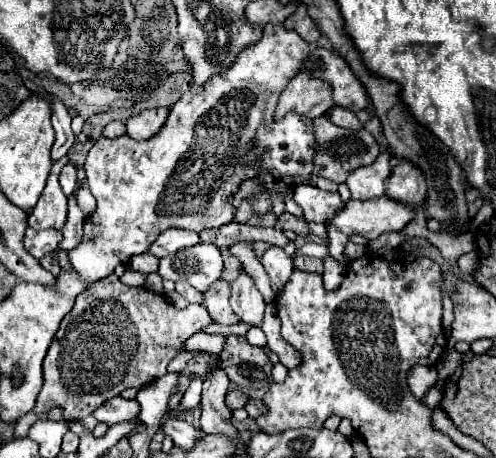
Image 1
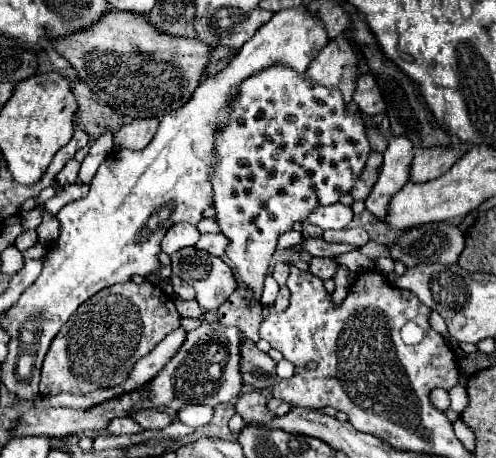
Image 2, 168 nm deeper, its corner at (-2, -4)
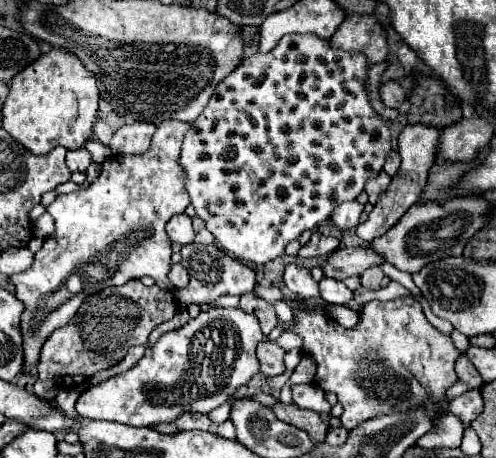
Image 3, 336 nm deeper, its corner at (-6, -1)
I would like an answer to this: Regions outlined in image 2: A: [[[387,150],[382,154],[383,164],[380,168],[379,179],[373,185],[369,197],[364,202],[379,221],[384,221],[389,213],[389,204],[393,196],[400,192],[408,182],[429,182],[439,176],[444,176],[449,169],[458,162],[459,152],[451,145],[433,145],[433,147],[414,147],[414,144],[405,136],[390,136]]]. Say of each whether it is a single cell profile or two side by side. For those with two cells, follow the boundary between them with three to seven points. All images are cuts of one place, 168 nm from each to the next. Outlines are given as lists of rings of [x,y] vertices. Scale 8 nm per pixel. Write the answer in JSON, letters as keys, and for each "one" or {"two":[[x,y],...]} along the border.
{"A":{"two":[[414,147],[409,170],[410,180]]}}

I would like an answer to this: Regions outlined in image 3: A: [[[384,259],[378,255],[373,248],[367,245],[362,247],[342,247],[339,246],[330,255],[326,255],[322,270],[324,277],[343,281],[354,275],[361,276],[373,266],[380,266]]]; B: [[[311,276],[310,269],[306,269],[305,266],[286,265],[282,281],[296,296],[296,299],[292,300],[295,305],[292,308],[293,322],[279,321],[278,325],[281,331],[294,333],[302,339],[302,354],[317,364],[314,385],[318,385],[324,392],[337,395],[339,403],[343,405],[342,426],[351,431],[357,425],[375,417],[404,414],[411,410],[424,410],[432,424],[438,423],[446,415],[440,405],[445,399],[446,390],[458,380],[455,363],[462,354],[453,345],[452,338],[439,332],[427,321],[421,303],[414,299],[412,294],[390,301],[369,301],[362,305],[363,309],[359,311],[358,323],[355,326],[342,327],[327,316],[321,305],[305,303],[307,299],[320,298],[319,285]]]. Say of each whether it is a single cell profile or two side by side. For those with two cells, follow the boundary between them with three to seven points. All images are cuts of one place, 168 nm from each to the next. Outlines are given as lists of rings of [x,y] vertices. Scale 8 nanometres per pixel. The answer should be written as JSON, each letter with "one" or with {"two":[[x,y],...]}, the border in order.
{"A":"one","B":"one"}

